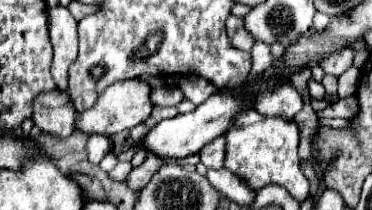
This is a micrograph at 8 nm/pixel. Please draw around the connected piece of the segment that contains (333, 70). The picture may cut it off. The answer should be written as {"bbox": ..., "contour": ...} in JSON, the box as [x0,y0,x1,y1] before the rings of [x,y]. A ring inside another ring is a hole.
{"bbox":[322,50,354,76],"contour":[[[342,50],[342,54],[336,54],[334,58],[330,58],[330,62],[324,62],[322,64],[322,70],[326,74],[332,74],[332,76],[340,76],[344,74],[350,66],[354,66],[354,50]]]}

